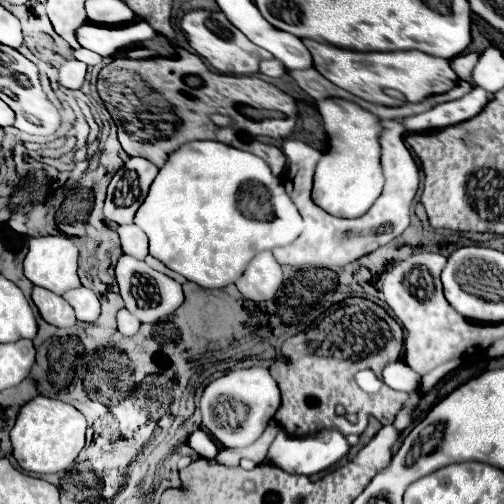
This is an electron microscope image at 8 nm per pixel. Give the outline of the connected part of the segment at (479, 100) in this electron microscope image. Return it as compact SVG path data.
M474 88L470 90L466 96L462 96L460 100L454 102L446 102L440 104L428 112L416 114L416 116L408 116L404 118L404 126L410 132L422 132L422 130L438 130L438 128L446 128L464 120L470 120L472 116L476 116L488 102L488 92L484 88Z

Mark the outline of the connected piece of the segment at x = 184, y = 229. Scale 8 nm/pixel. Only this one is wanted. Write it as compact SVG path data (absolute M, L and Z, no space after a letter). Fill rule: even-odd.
M188 142L174 150L158 170L144 204L140 204L134 216L134 224L146 232L154 258L202 288L224 288L236 282L256 254L290 244L300 236L304 226L302 216L296 212L280 180L272 176L268 164L250 152L222 142ZM238 194L242 194L242 210L238 208Z

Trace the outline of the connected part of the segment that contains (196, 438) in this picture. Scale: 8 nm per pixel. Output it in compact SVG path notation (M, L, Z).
M194 430L190 436L188 436L188 446L202 458L206 460L214 460L220 452L218 444L212 440L210 434L206 434L204 430Z

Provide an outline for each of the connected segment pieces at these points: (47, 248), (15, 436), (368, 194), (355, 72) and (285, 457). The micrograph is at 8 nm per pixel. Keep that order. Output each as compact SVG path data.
M34 236L28 240L28 254L24 258L24 276L34 284L54 294L64 294L70 288L78 288L78 248L70 236Z
M38 395L26 402L16 418L14 428L10 430L10 442L14 448L14 458L22 470L34 474L48 474L66 470L84 448L86 418L72 406L62 400L50 398L46 406L46 396Z
M322 100L316 102L316 106L328 136L328 150L316 164L312 202L332 216L358 218L368 212L384 186L378 144L378 136L382 132L380 120L346 100Z
M304 40L304 46L310 50L314 58L314 68L328 78L332 84L348 90L350 94L384 104L384 106L400 106L404 102L422 102L424 98L432 94L444 94L452 90L458 84L458 76L450 68L450 62L446 58L430 56L420 50L408 50L408 52L354 52L354 50L342 50L330 44Z
M324 430L324 432L318 432L318 434L312 434L312 436L288 436L286 432L280 432L276 436L276 440L272 442L270 450L268 450L268 456L266 456L266 462L290 472L290 474L306 474L306 476L312 476L316 472L322 472L326 468L330 468L334 462L338 462L340 458L346 456L348 452L348 442L346 438L336 432L336 430Z

